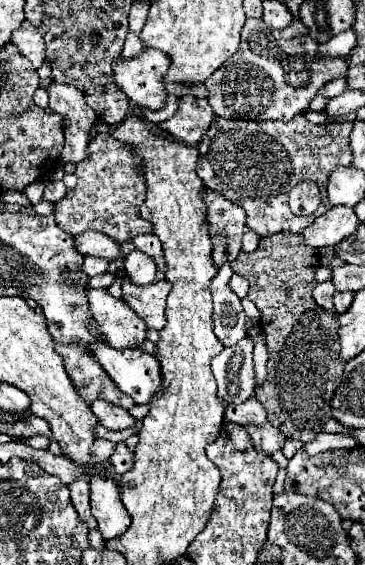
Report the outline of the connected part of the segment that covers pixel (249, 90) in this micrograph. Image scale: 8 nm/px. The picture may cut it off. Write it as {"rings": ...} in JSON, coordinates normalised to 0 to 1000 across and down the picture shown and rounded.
{"rings":[[[679,32],[663,50],[663,74],[652,92],[625,103],[597,127],[564,142],[564,156],[575,163],[575,188],[592,205],[630,212],[800,212],[811,202],[844,195],[855,170],[910,138],[948,135],[948,103],[877,103],[871,78],[849,67],[844,50],[822,35],[800,35],[800,42],[778,53],[745,53],[718,35]]]}

